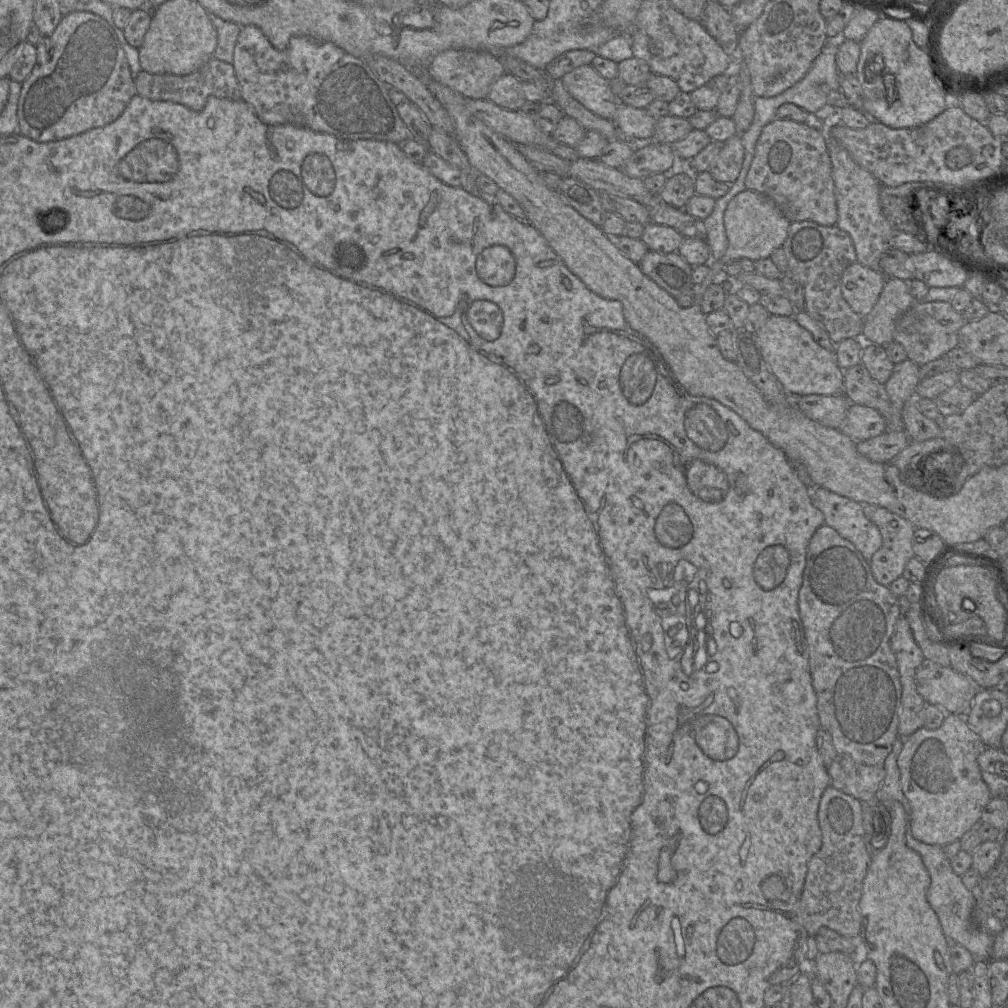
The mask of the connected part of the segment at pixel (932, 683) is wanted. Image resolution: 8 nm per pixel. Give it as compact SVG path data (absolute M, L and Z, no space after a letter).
M924 659L916 673L916 688L927 704L941 707L947 714L966 716L979 688L951 666L943 667Z

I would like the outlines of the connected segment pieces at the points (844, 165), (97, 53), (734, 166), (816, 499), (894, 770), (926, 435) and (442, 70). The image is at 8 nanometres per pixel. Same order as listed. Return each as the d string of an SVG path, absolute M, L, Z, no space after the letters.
M821 129L821 134L832 164L838 209L836 226L851 237L856 261L874 271L880 271L880 257L890 248L890 239L894 235L894 230L881 208L880 189L883 185L852 159L848 151L831 134L831 129Z
M71 11L64 15L49 36L42 36L35 45L37 49L36 63L30 75L21 83L21 93L18 101L18 132L36 142L51 142L84 133L90 129L106 126L114 122L126 109L132 97L137 94L135 79L133 79L126 54L118 37L110 24L101 16L87 11Z
M734 135L724 141L724 147L710 166L709 173L718 182L734 183L740 174L743 160L744 147L741 136Z
M812 487L811 499L814 506L824 514L824 525L832 527L850 541L870 564L873 554L882 546L882 536L877 526L865 516L863 504L823 487Z
M897 738L893 744L893 748L885 760L885 778L875 795L883 804L888 803L888 801L900 802L909 816L910 806L901 788L900 769L897 764L903 744L904 740L902 738Z
M918 396L909 398L903 407L902 418L904 429L911 442L921 442L941 436L940 421L925 417L917 406Z
M448 49L431 59L426 68L426 73L431 79L460 93L465 98L485 99L492 84L506 73L506 69L500 58L488 51Z

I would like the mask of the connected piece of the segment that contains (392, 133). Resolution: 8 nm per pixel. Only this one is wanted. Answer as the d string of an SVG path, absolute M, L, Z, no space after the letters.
M254 25L242 26L232 62L242 99L251 105L266 124L292 124L346 140L371 139L402 144L410 133L390 99L389 86L360 58L331 42L309 37L291 37L284 50L276 49Z

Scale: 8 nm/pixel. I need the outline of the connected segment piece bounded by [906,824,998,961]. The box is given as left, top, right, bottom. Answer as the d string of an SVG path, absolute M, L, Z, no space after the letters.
M909 824L906 832L906 844L921 856L930 874L931 884L927 891L927 900L938 915L948 945L950 942L961 944L972 953L976 961L992 960L994 937L998 927L979 925L975 918L975 896L967 889L962 881L962 877L953 871L951 861L945 855L943 847L926 844L913 838Z

